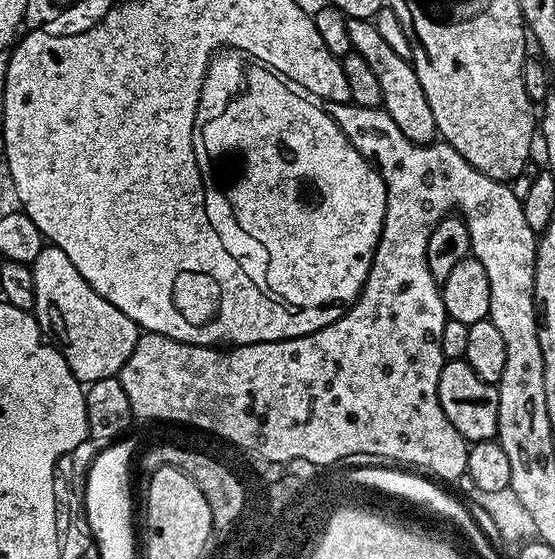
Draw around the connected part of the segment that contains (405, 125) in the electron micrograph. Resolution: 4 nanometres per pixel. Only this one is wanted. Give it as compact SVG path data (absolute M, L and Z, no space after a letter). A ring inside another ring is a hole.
M348 18L348 31L355 53L370 64L378 84L382 84L383 109L398 124L398 132L406 136L406 140L427 144L437 137L434 124L434 112L430 112L430 103L426 100L426 92L422 92L422 84L418 84L416 69L409 59L398 56L382 36L378 36L378 28L371 21L362 18Z

